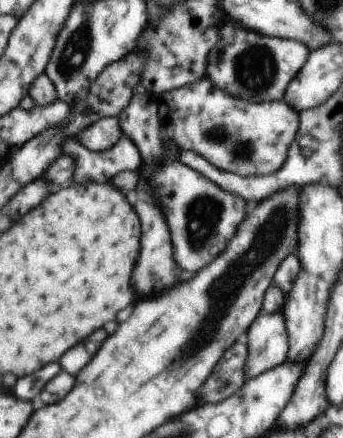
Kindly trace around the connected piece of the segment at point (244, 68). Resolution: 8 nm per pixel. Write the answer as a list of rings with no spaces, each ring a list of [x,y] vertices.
[[[227,22],[220,29],[220,38],[208,55],[206,75],[224,92],[248,102],[282,100],[288,83],[300,72],[310,54],[310,49],[297,40],[266,36],[243,27],[239,22]]]

